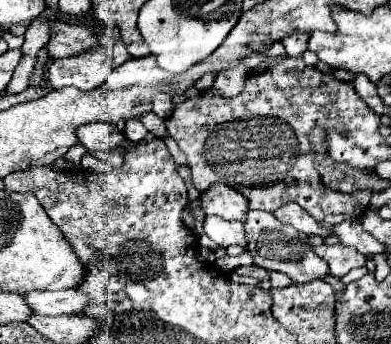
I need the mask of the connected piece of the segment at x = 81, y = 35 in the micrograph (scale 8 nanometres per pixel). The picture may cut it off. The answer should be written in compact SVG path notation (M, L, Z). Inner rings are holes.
M50 20L50 40L46 42L46 50L52 58L74 56L76 52L88 52L98 44L98 38L80 24L68 24L62 20Z

